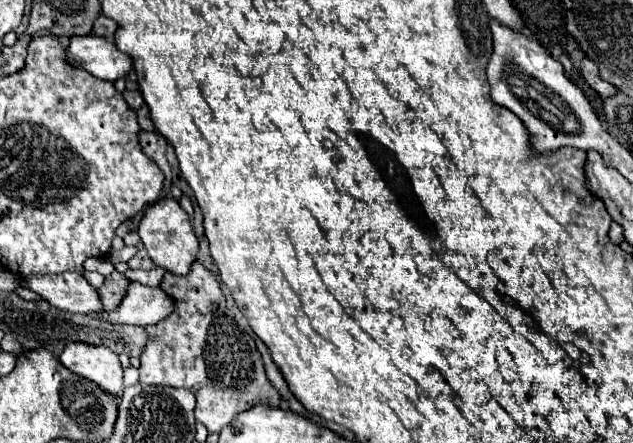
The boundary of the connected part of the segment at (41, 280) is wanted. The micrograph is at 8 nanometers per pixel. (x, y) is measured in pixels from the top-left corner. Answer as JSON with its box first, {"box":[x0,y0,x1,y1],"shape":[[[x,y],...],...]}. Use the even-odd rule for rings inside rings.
{"box":[22,273,102,313],"shape":[[[66,273],[66,275],[36,275],[30,279],[22,279],[22,285],[36,291],[42,299],[46,299],[50,305],[70,311],[70,313],[102,313],[102,301],[98,291],[84,279],[84,275],[78,273]]]}

